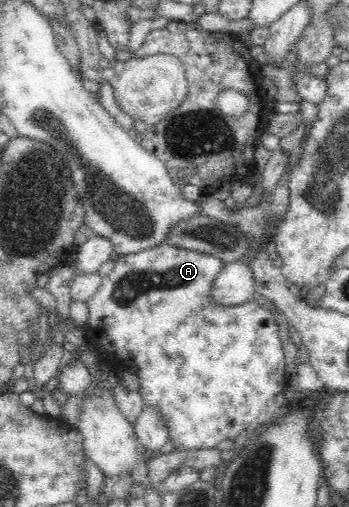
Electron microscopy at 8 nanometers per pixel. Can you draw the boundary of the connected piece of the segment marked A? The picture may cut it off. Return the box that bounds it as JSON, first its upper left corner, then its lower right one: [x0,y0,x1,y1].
[80,244,288,450]

